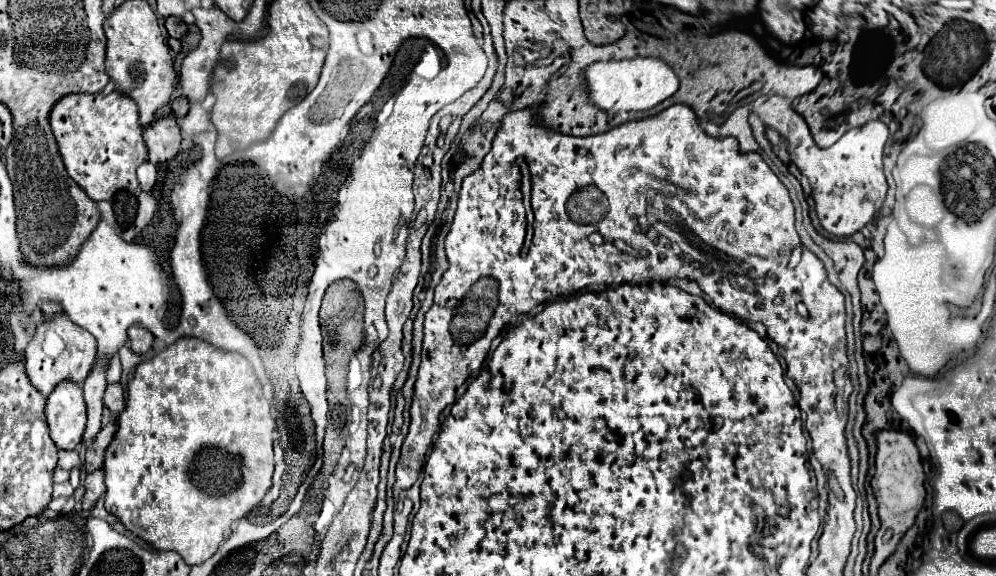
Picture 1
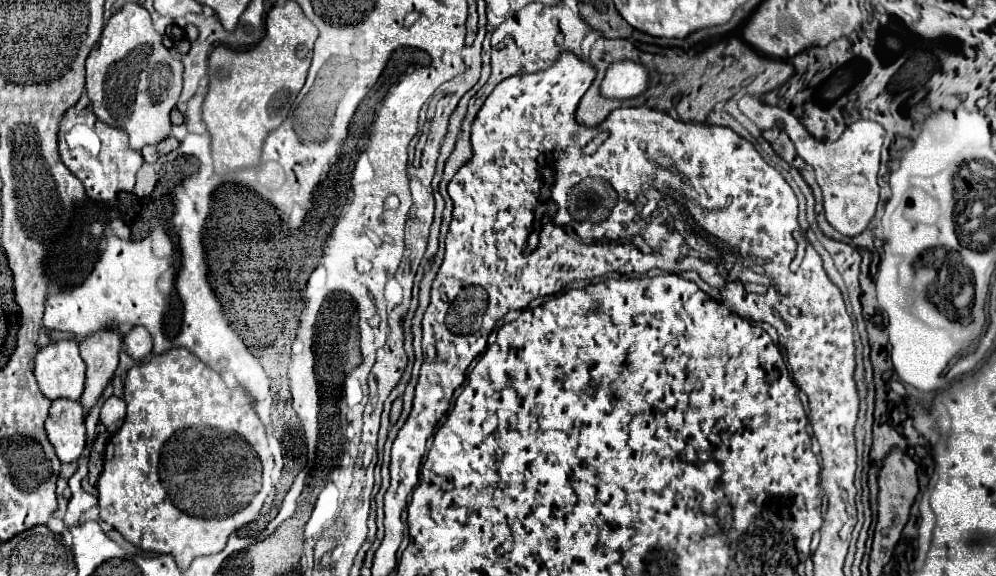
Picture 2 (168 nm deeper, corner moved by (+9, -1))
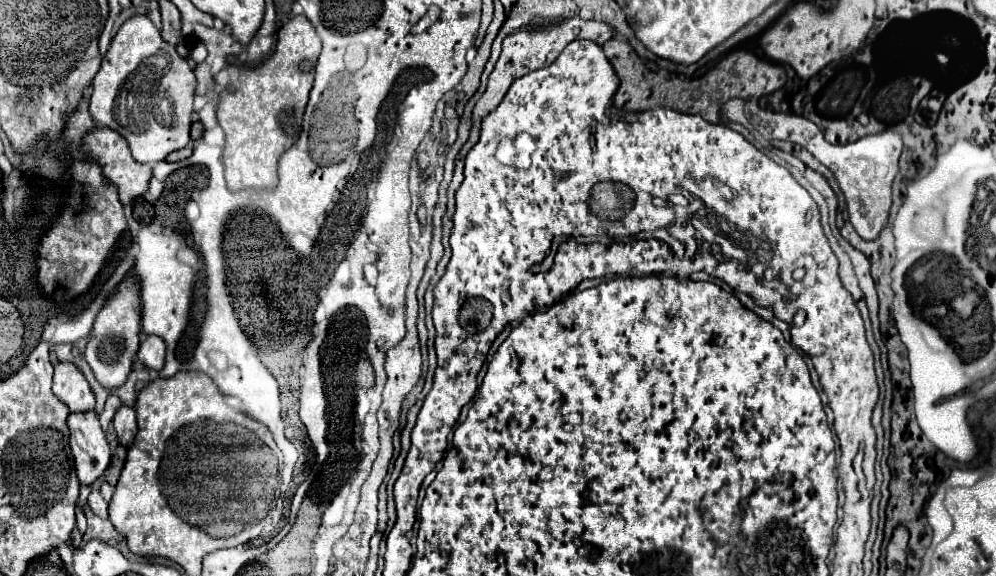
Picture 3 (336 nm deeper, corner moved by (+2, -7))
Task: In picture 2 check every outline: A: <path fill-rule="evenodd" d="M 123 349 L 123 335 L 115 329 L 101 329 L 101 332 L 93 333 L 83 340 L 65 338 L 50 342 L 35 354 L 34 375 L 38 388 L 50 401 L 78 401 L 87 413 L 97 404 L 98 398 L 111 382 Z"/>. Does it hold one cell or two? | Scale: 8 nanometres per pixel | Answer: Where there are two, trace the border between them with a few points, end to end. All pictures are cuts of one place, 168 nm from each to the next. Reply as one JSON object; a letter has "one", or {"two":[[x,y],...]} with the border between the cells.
{"A":{"two":[[79,340],[79,356],[86,367],[84,386],[79,402]]}}

